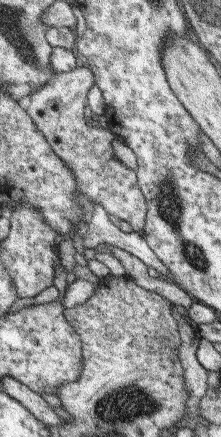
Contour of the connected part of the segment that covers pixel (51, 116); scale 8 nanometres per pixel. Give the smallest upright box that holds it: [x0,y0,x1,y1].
[23,64,146,233]

